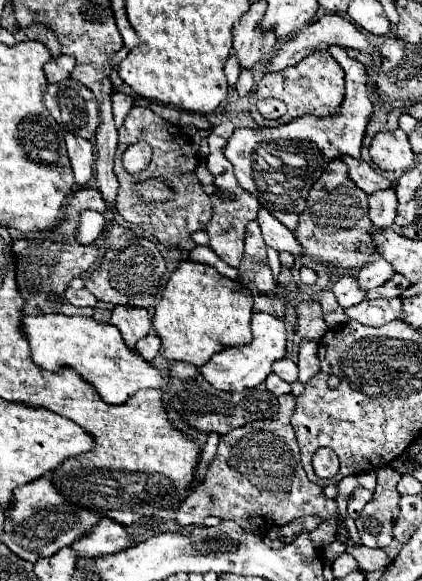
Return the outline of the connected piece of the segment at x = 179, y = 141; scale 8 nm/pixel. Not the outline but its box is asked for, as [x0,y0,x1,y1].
[115,105,211,251]

